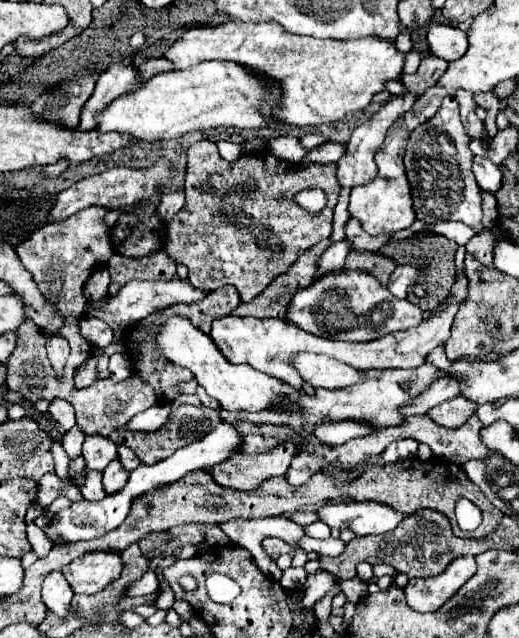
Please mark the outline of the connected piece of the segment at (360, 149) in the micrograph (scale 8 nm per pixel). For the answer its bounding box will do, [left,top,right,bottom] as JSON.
[337,94,417,188]

